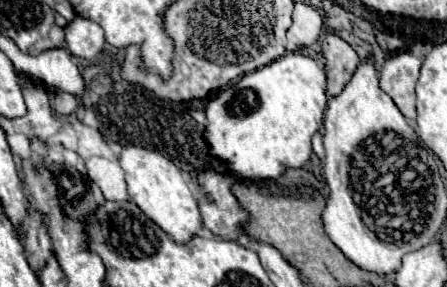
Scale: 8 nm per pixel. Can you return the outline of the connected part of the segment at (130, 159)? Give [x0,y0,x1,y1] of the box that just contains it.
[119,146,203,244]

